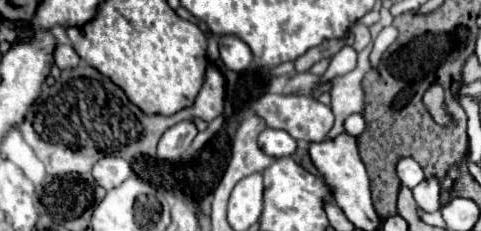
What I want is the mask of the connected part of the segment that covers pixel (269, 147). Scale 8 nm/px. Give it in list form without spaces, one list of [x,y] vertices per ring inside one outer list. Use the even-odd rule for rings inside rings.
[[[265,128],[259,136],[259,148],[271,158],[285,158],[295,152],[297,142],[283,130]]]

